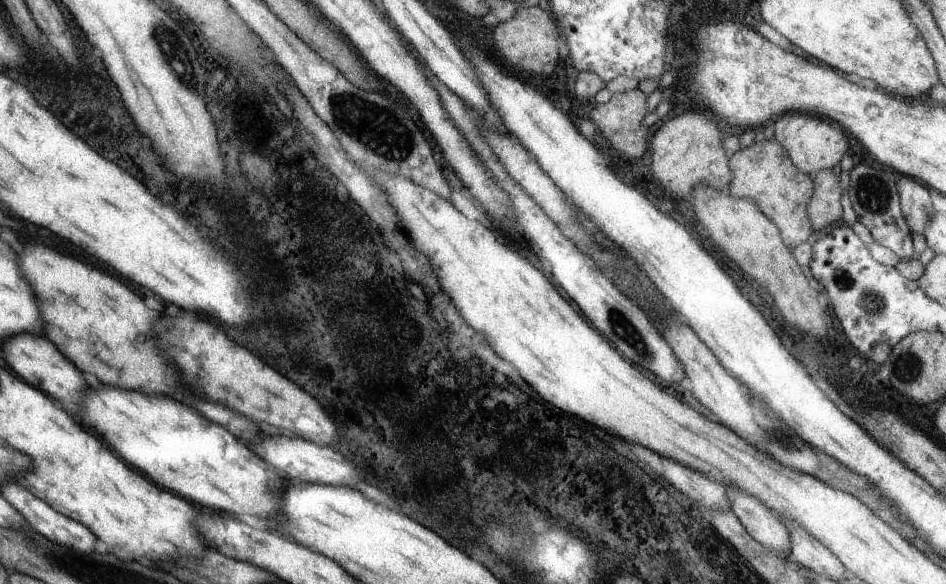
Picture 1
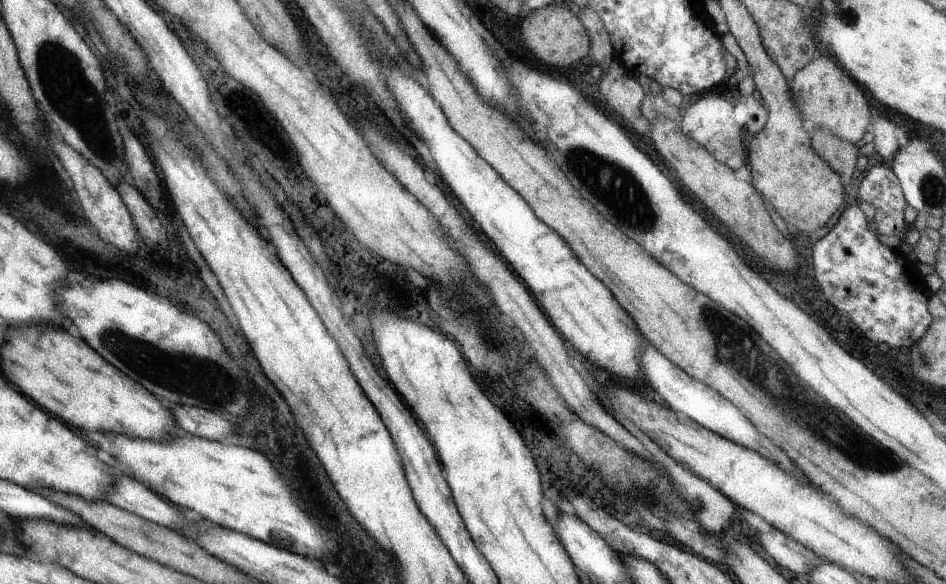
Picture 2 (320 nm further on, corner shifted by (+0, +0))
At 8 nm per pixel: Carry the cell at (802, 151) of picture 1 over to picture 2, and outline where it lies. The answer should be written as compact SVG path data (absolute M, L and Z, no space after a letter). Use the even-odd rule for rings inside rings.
M822 54L818 59L808 62L796 72L792 82L789 82L789 88L794 108L798 110L805 129L828 130L828 134L852 144L860 141L870 129L871 107L867 94L846 74L846 70L840 68L834 58Z

